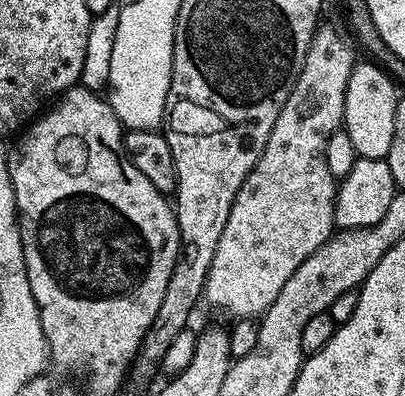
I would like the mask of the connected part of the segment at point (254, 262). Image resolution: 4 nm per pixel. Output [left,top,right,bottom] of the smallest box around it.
[204,30,353,321]

